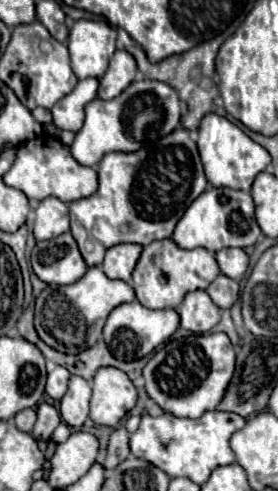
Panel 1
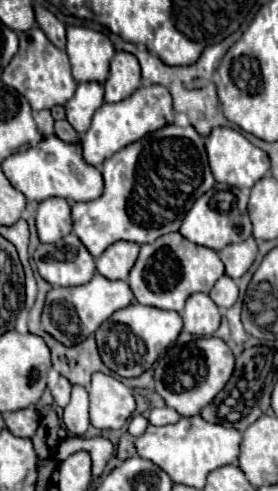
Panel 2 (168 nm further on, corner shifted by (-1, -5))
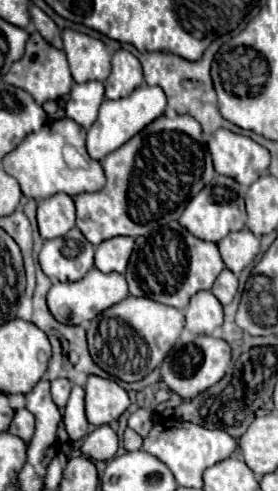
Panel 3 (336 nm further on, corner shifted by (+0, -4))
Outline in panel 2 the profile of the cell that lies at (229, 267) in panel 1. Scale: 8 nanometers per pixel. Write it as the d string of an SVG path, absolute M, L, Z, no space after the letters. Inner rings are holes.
M253 237L243 243L231 243L219 251L219 257L225 265L225 273L231 279L239 279L253 265L257 257L257 243Z

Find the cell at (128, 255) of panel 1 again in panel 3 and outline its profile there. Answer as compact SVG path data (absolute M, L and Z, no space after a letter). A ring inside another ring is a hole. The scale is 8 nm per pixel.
M118 236L102 242L102 246L96 246L96 254L94 254L96 268L102 272L124 274L132 248L134 248L134 238L126 238L126 236Z

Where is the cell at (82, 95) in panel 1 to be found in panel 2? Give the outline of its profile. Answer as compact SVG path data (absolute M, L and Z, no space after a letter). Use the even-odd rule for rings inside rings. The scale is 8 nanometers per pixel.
M79 83L75 95L65 103L67 121L73 129L83 135L91 125L93 113L103 105L103 85L101 83Z

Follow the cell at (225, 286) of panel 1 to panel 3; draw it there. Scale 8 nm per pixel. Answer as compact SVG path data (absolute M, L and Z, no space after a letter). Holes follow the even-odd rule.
M224 268L212 286L212 294L220 300L222 306L226 306L232 302L236 292L238 292L238 278L234 274L230 274L230 270Z

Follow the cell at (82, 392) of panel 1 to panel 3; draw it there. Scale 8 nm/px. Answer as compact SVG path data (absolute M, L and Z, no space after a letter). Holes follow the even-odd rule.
M82 386L72 388L70 400L64 410L64 424L66 424L66 432L72 442L76 442L88 434L88 420L86 420L86 412L84 412L84 388Z

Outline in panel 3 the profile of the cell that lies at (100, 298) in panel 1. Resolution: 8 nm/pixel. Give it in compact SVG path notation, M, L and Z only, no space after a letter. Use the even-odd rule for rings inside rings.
M92 268L86 278L78 282L54 282L48 292L48 310L50 314L68 326L80 326L82 322L94 320L106 308L122 302L128 296L126 278L122 274L102 274L98 268Z

